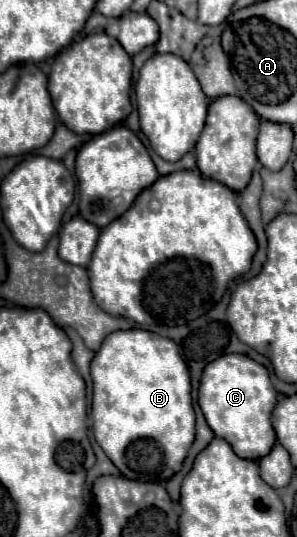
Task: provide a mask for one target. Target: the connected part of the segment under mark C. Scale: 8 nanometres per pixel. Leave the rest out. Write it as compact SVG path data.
M221 355L203 369L197 401L213 433L225 439L241 459L257 461L271 451L275 443L271 411L277 403L277 391L263 365L245 355Z

